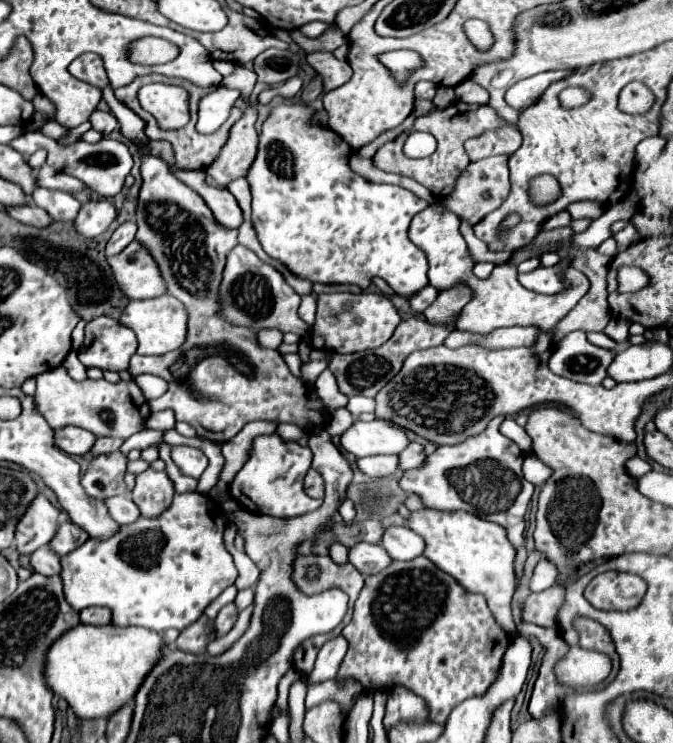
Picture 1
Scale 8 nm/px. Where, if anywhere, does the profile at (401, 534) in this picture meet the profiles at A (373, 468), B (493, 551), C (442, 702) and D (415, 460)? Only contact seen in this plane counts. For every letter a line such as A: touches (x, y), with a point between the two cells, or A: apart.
A: apart
B: touches (419, 535)
C: touches (408, 560)
D: apart

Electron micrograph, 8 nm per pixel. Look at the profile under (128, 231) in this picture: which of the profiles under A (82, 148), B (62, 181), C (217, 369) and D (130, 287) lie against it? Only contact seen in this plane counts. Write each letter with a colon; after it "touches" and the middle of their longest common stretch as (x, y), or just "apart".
A: apart
B: apart
C: touches (136, 229)
D: touches (122, 249)

